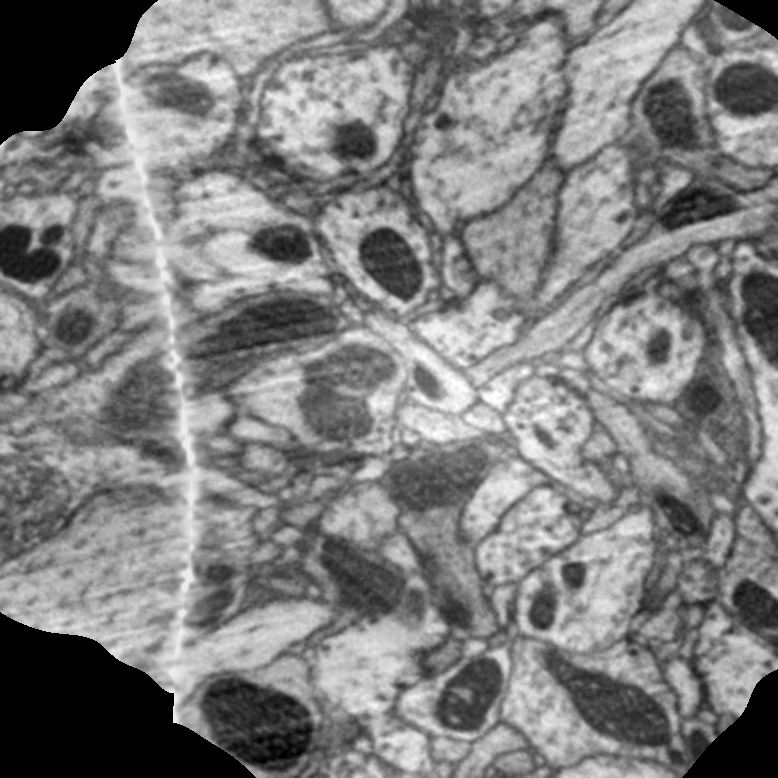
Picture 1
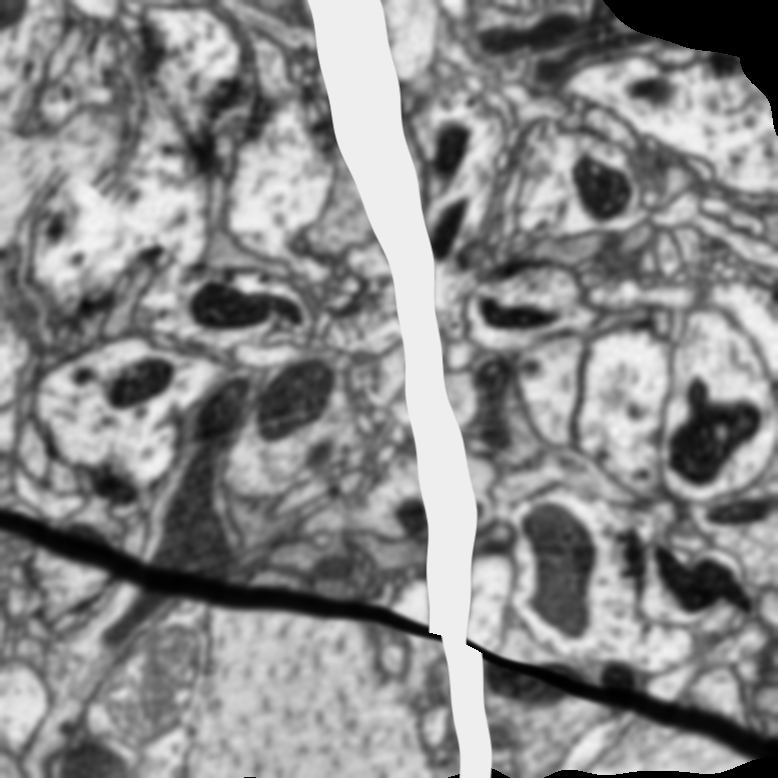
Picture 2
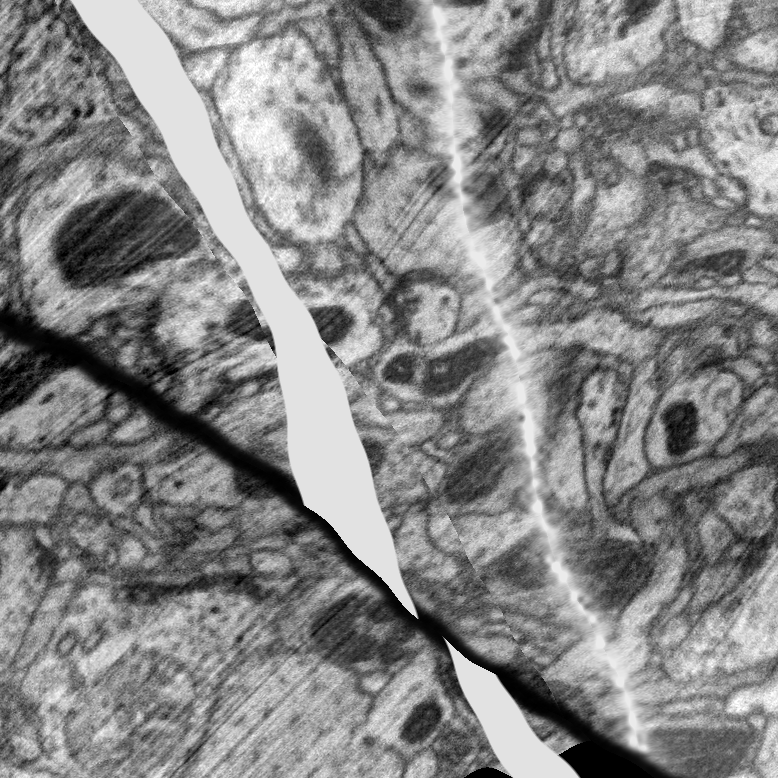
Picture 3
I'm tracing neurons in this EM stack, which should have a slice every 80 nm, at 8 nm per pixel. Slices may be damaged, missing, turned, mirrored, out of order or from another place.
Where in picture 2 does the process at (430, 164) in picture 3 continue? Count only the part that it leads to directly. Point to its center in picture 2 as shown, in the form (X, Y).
(345, 222)

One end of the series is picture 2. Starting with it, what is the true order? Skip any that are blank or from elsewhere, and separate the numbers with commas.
2, 1, 3

